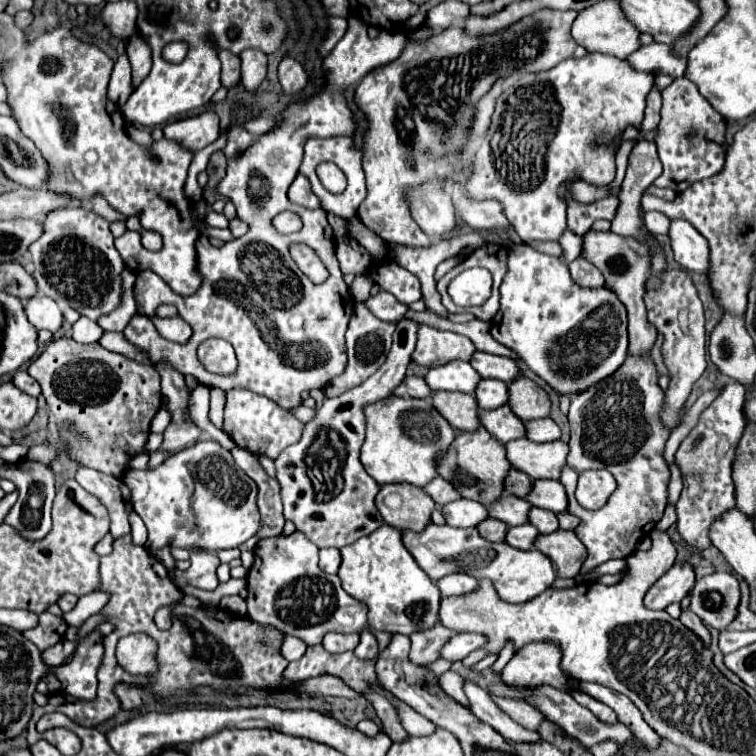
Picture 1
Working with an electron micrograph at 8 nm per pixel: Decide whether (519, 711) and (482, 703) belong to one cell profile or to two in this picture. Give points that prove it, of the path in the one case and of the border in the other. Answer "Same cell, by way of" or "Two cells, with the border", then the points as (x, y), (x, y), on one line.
Two cells, with the border (494, 699), (497, 705), (503, 711), (506, 711), (506, 714), (509, 714), (514, 722), (528, 730), (538, 731)

